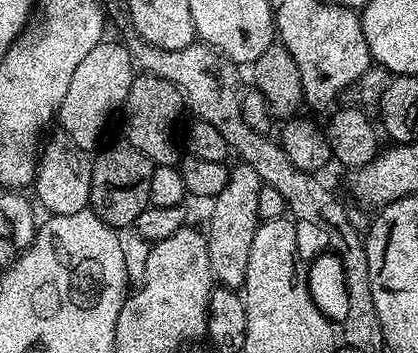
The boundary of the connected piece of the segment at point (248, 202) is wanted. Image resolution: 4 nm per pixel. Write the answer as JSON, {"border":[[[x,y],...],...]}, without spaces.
{"border":[[[243,162],[237,163],[237,168],[234,167],[228,173],[228,181],[224,183],[224,189],[222,190],[222,194],[218,194],[211,201],[212,204],[212,217],[208,220],[208,228],[206,227],[206,235],[208,237],[208,249],[210,250],[210,266],[212,267],[212,274],[217,285],[226,287],[226,288],[234,288],[237,290],[243,289],[244,279],[246,278],[246,266],[250,266],[250,246],[254,242],[254,234],[260,229],[261,226],[261,218],[258,214],[258,194],[260,193],[262,187],[262,181],[258,178],[258,170],[254,170],[254,166],[250,166],[249,164],[245,164]]]}

